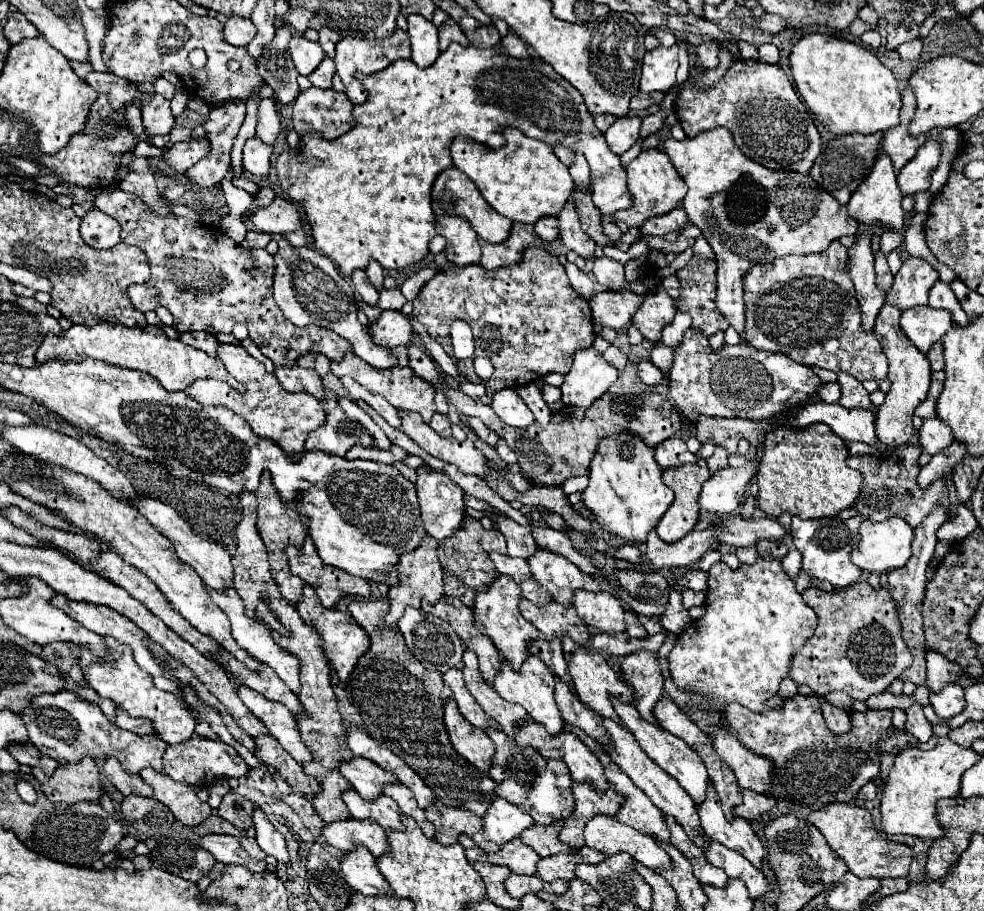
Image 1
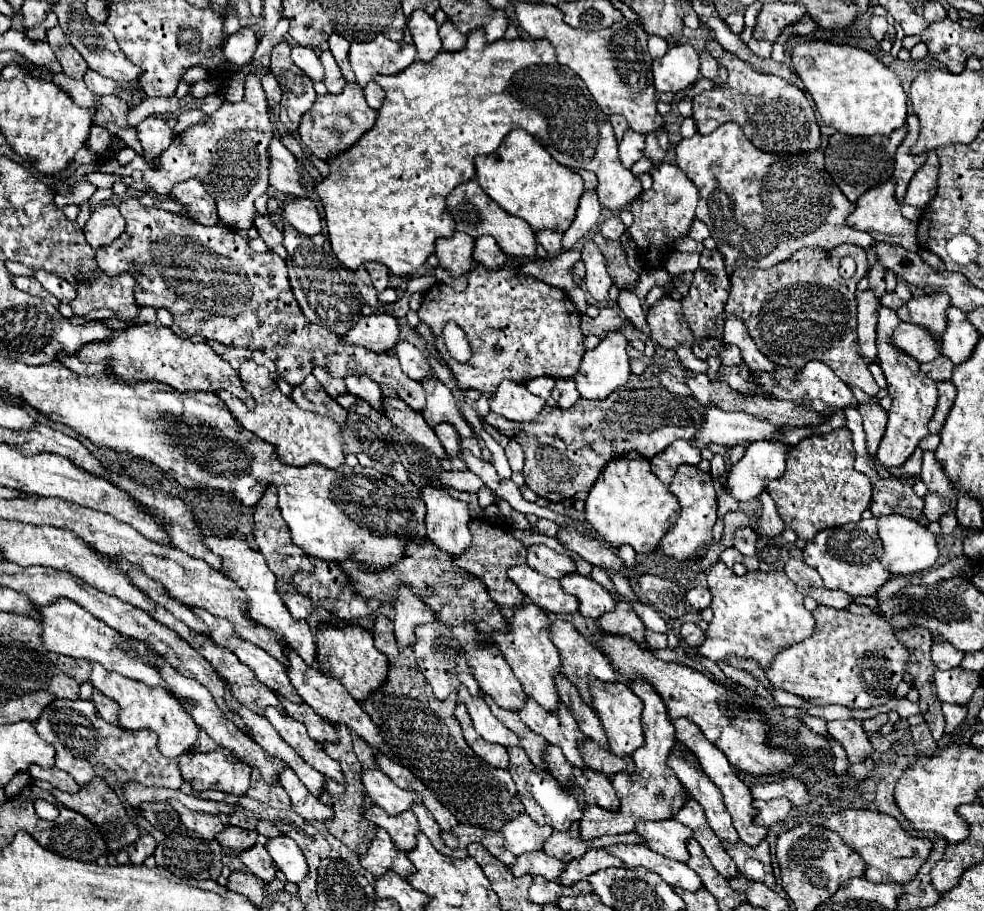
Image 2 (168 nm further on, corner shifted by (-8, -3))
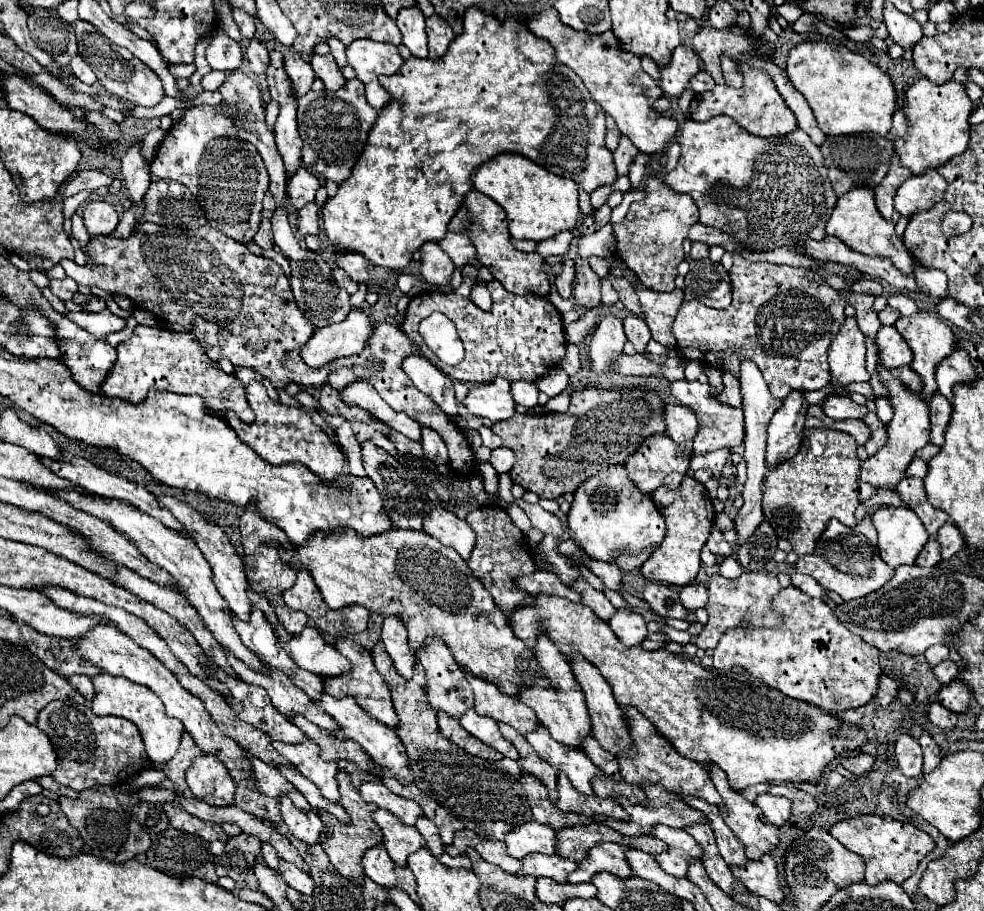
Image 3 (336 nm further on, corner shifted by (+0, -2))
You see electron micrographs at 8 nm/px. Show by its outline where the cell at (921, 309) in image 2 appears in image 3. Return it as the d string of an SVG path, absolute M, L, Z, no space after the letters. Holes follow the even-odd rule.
M917 312L913 316L901 316L897 322L895 322L895 328L899 330L899 334L907 340L909 348L913 350L913 364L911 368L923 378L923 388L925 388L925 394L927 398L937 390L937 382L935 382L935 366L937 362L941 362L941 358L949 356L949 352L953 350L953 344L955 344L955 334L953 330L949 328L949 324L937 316L935 312Z

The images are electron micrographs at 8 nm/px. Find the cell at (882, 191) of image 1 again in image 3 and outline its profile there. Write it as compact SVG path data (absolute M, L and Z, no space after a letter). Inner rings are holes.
M853 188L847 194L843 194L827 222L827 234L829 236L837 236L841 238L849 248L867 254L867 256L887 256L893 260L893 264L903 270L903 272L911 272L911 254L905 248L903 240L895 234L895 222L893 220L885 220L877 206L875 206L875 194L869 188Z

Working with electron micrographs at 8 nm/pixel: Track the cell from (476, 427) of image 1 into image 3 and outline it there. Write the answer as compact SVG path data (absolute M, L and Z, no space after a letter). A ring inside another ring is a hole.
M481 426L481 428L479 428L479 434L481 434L481 440L483 440L483 446L487 446L487 448L491 448L491 450L501 446L501 438L499 438L491 428Z

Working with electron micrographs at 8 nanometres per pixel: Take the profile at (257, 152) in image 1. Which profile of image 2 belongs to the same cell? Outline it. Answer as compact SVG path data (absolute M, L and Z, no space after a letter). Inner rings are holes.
M273 137L269 145L269 153L271 153L271 173L269 173L271 187L289 197L297 199L309 197L301 183L301 171L295 155L291 155L291 151L277 137Z

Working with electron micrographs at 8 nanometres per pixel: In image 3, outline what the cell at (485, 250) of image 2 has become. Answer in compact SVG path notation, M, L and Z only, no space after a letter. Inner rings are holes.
M447 232L445 240L439 242L439 246L451 256L453 264L461 270L465 264L475 264L477 262L477 252L475 246L469 238L465 238L463 234L455 234L455 232Z

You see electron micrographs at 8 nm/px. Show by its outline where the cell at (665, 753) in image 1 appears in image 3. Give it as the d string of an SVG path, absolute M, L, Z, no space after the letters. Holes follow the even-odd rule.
M683 796L683 800L685 800L689 806L701 810L701 812L707 816L707 820L709 820L713 832L715 832L717 848L719 848L719 854L723 856L723 860L725 860L729 866L745 864L745 862L747 862L747 856L745 856L745 852L743 852L743 846L741 846L741 842L737 840L737 836L731 832L731 828L723 822L723 818L721 818L721 814L719 814L719 808L713 806L713 804L709 804L709 802L705 802L703 798L695 798L695 796Z

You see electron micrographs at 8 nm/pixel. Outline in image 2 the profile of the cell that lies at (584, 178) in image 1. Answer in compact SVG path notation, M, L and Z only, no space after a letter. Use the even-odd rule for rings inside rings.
M585 191L577 209L577 217L571 223L571 227L563 233L563 251L573 249L599 221L601 205L597 199L597 191Z

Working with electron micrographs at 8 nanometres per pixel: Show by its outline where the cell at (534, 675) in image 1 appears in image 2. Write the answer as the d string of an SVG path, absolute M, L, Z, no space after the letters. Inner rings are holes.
M527 699L527 703L519 711L519 717L531 731L545 737L551 745L559 747L571 765L585 769L585 763L581 763L579 753L579 745L585 735L581 735L573 715L565 705L561 705L555 713L549 713L537 701Z

